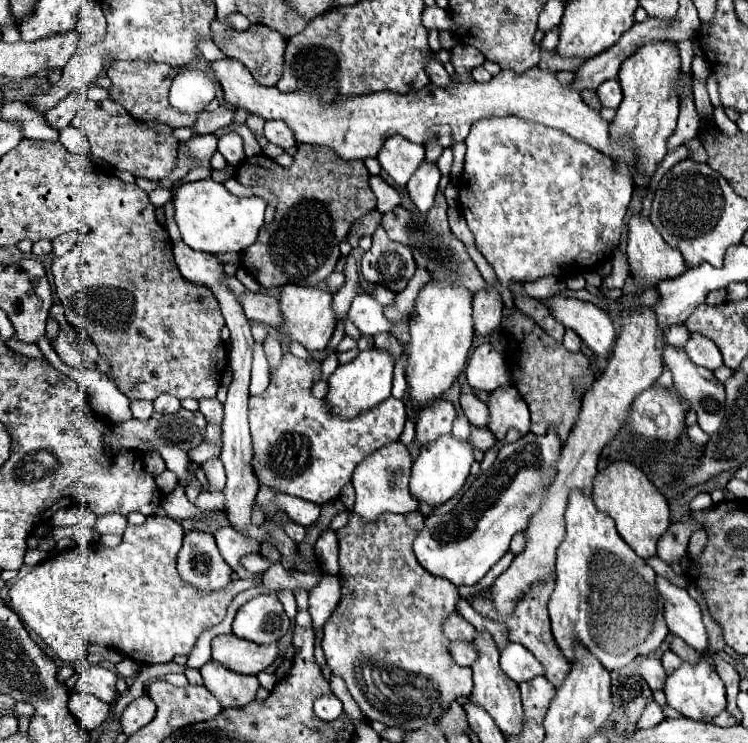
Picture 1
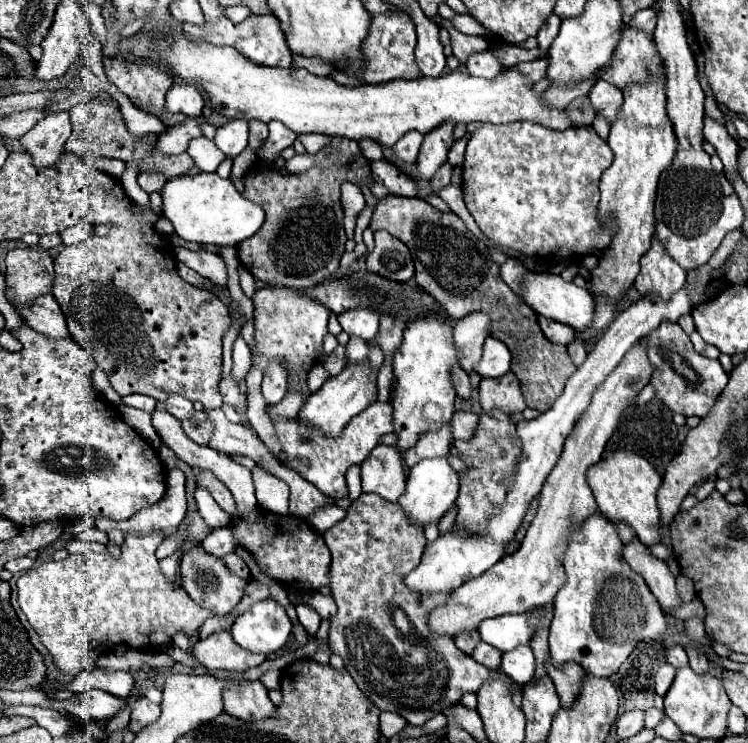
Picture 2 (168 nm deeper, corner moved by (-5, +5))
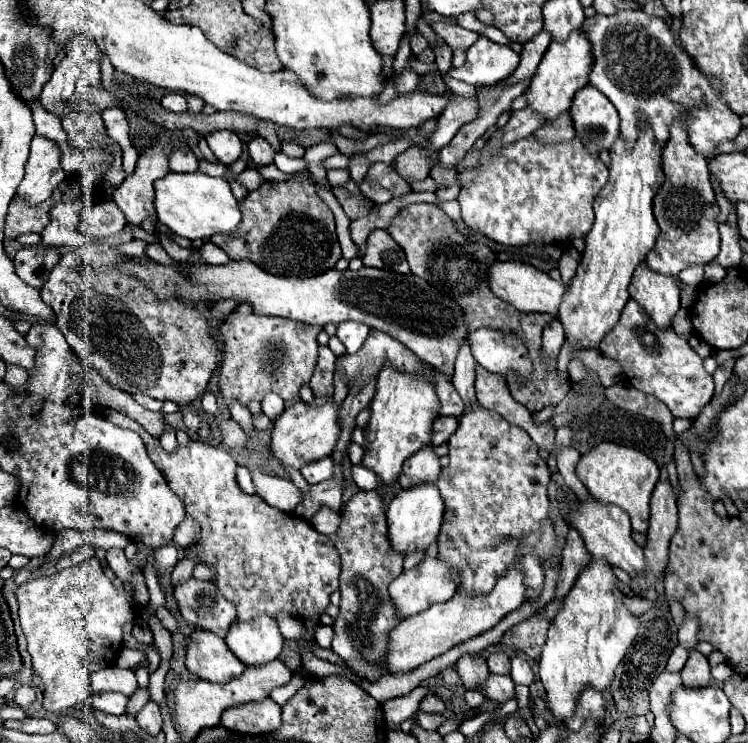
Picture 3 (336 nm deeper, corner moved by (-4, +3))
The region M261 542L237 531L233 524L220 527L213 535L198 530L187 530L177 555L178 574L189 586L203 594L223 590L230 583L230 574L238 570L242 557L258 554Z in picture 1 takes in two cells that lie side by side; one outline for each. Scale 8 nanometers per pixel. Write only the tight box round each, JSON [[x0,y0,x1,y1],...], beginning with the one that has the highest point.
[[213,524,261,570],[177,530,234,594]]

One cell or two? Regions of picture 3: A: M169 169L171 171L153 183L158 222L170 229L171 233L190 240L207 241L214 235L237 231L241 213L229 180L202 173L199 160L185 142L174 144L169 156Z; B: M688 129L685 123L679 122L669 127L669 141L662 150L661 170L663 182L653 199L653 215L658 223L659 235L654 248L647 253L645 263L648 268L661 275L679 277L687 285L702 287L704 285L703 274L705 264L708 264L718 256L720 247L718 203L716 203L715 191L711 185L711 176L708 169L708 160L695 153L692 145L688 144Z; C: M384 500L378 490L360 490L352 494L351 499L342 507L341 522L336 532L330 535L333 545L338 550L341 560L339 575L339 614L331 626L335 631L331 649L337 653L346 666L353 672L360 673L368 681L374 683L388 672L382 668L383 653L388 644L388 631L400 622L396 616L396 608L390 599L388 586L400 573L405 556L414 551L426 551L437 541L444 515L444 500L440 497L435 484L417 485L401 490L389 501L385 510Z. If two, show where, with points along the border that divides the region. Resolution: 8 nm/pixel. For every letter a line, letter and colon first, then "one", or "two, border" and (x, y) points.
A: two, border (198, 170), (187, 172), (171, 171)
B: two, border (704, 265), (689, 265), (678, 275)
C: two, border (385, 510), (387, 541), (394, 550), (405, 555)

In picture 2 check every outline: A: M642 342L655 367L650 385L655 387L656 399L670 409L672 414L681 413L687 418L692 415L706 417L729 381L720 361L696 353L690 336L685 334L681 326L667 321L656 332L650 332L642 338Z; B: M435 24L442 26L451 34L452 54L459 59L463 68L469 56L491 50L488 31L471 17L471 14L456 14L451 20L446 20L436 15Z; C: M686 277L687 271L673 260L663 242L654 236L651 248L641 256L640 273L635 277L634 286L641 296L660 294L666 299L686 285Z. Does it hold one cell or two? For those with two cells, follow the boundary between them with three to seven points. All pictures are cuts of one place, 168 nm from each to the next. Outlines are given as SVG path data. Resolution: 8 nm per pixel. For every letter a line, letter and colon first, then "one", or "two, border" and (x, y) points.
A: one
B: two, border (450, 20), (449, 22), (462, 32), (488, 38)
C: one

